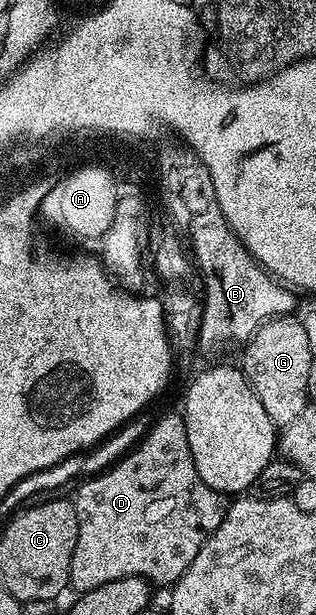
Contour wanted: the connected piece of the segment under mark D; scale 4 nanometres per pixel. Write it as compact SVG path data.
M182 414L160 417L154 429L151 427L136 447L113 467L93 478L83 479L78 485L78 493L72 496L78 519L78 537L76 550L72 550L69 583L69 587L75 588L78 594L96 590L96 586L104 586L104 582L116 582L116 578L133 576L144 578L154 586L172 586L184 570L192 566L192 558L200 554L200 546L204 546L216 526L224 522L228 507L227 497L212 490L212 486L200 478L200 470L196 470L196 462L188 446L186 418Z

